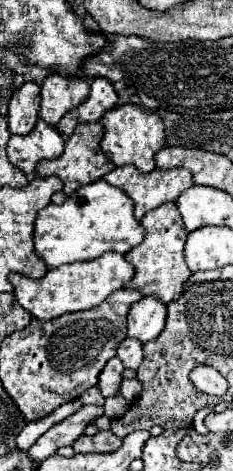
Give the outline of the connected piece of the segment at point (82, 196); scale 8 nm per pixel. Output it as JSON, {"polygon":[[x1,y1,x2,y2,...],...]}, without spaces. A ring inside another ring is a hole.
{"polygon":[[103,179,79,187,61,205,47,205,35,219,35,249,49,267,93,261,107,251,127,253,137,247,143,237,145,229,133,215,131,197,123,189,113,187]]}

